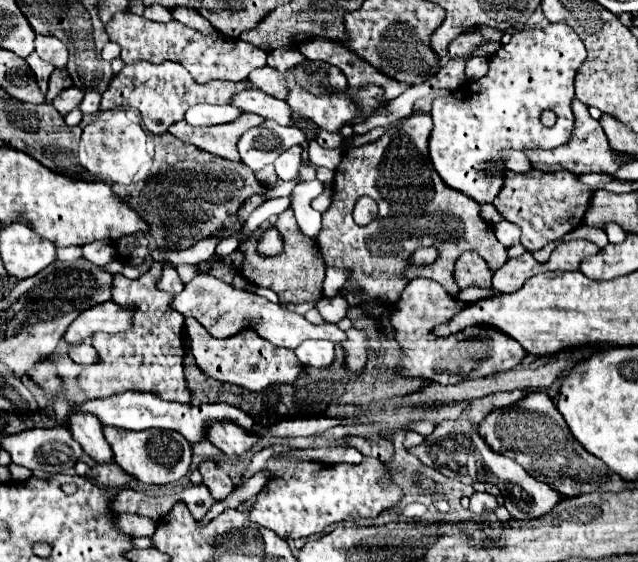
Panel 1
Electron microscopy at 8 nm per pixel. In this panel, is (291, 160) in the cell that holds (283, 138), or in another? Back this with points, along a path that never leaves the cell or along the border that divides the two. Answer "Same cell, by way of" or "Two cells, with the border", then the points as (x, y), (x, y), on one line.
Two cells, with the border (274, 164), (275, 160), (283, 152), (293, 147), (294, 144), (303, 144)

